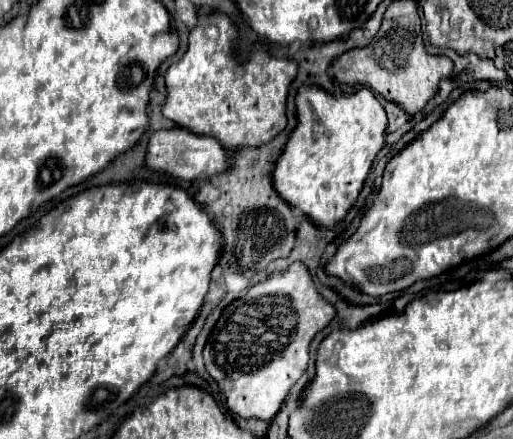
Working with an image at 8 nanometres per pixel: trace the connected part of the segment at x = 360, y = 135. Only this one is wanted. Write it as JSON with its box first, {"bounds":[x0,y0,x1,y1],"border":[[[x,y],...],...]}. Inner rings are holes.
{"bounds":[273,85,387,227],"border":[[[301,85],[297,91],[297,127],[277,159],[273,185],[293,207],[299,207],[313,223],[335,227],[357,199],[371,163],[385,145],[387,115],[369,87],[351,95],[331,95],[317,85]]]}

